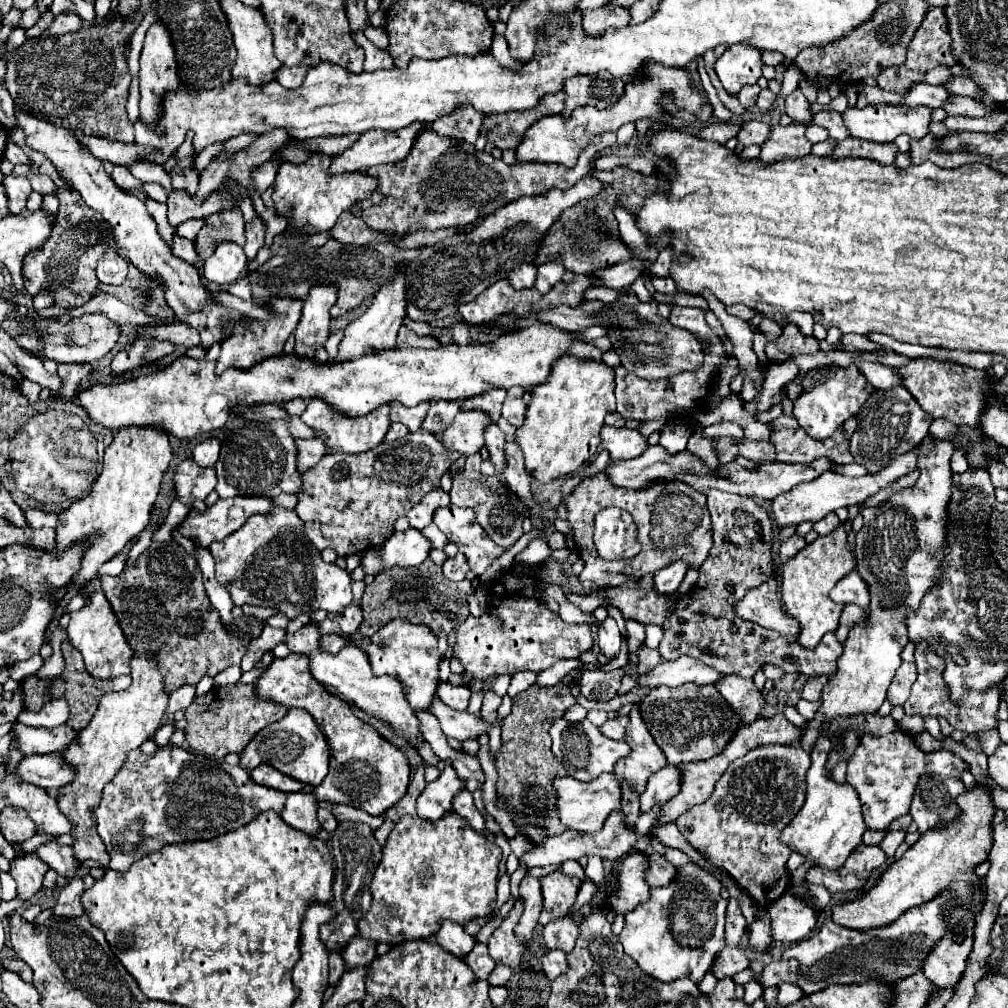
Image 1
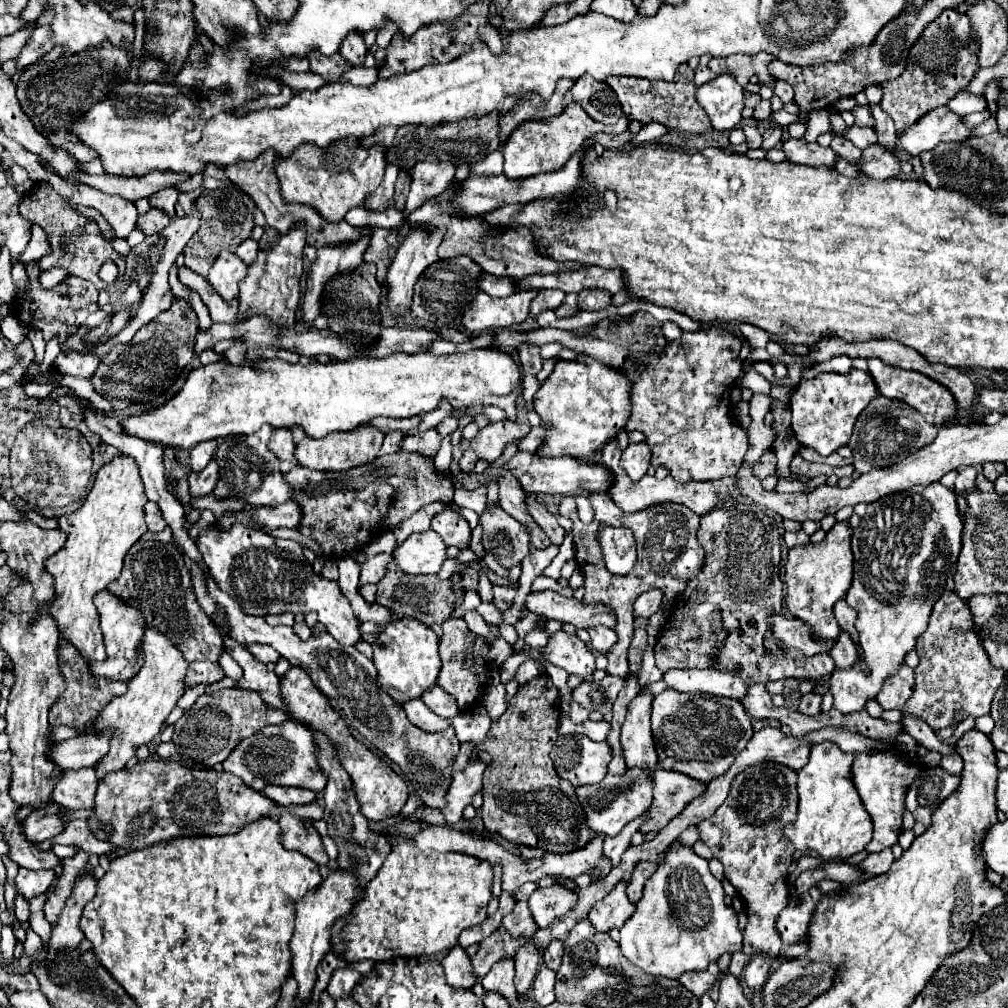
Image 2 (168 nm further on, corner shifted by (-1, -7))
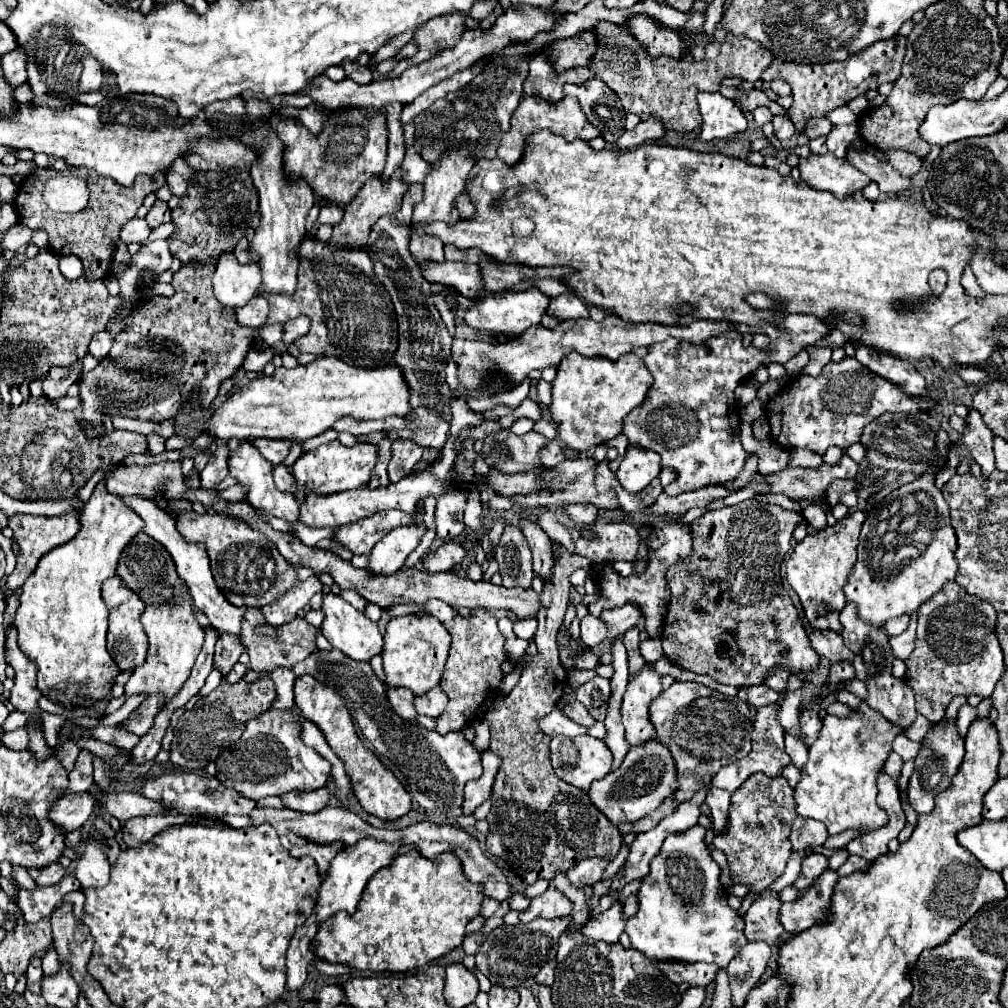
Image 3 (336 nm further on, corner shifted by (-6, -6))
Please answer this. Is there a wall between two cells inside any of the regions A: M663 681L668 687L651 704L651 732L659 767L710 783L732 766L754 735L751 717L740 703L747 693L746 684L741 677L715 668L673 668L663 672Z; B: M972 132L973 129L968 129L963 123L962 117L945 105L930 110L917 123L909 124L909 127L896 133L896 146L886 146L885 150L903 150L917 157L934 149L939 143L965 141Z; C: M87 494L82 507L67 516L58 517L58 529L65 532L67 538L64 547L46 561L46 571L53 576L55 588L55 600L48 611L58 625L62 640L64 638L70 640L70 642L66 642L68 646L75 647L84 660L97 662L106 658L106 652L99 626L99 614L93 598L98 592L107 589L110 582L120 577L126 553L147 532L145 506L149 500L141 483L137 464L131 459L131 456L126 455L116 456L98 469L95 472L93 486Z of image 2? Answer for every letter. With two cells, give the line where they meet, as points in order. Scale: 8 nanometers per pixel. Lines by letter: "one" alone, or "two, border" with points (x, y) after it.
A: two, border (667, 688), (671, 687), (683, 692), (707, 692), (739, 701)
B: one
C: one

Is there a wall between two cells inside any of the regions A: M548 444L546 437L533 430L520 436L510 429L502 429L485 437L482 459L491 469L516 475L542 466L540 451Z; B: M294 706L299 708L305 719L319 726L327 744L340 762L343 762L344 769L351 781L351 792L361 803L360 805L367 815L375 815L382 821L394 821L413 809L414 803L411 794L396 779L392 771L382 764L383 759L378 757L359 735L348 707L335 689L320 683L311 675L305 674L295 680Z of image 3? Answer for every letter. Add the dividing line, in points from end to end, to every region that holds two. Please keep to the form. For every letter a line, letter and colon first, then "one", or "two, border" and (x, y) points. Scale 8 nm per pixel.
A: one
B: one

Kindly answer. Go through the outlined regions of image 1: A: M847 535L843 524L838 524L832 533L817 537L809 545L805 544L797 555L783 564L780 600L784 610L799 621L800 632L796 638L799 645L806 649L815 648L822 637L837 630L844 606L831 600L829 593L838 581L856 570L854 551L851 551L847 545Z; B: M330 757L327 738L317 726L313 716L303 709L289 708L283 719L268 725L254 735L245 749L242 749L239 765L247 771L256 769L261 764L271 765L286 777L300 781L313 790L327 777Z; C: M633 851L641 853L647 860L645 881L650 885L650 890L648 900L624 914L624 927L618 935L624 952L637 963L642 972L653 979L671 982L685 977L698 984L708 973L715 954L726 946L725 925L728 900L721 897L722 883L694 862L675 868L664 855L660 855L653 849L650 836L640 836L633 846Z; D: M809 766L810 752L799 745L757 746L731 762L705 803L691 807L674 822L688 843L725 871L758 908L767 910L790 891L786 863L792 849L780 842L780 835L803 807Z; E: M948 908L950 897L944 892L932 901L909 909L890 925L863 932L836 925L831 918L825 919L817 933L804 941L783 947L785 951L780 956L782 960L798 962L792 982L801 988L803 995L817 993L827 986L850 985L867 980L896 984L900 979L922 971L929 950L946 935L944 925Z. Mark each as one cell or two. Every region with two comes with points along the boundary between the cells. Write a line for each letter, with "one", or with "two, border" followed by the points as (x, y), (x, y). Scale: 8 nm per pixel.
A: one
B: one
C: two, border (676, 868), (673, 878), (666, 885), (650, 887)
D: one
E: one

